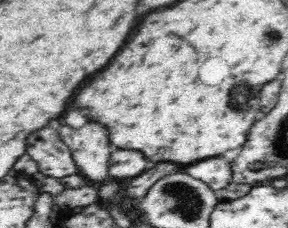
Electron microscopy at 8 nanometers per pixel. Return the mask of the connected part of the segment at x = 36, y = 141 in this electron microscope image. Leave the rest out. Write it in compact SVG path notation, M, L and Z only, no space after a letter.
M44 128L28 136L28 153L38 164L38 171L50 178L64 178L78 174L78 163L74 161L68 145L62 141L57 128Z

